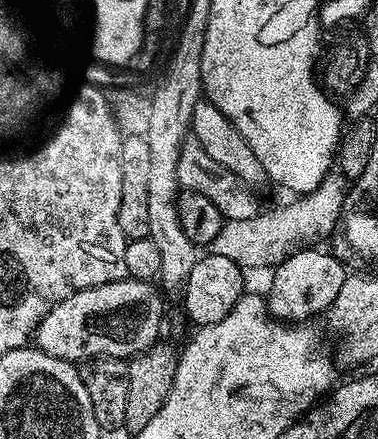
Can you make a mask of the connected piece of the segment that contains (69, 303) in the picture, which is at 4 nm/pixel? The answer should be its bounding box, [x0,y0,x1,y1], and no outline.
[34,277,164,364]

